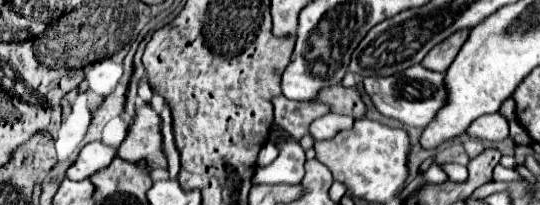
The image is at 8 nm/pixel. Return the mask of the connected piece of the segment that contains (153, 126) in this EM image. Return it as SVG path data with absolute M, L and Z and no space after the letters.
M142 106L136 114L136 120L118 148L118 156L130 164L140 164L144 160L148 172L156 168L168 168L162 154L162 134L160 134L160 116L152 106Z

